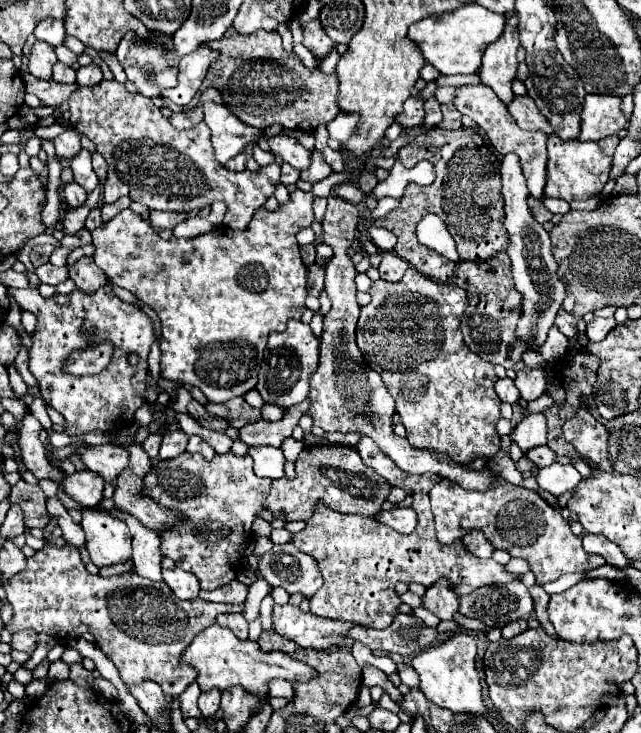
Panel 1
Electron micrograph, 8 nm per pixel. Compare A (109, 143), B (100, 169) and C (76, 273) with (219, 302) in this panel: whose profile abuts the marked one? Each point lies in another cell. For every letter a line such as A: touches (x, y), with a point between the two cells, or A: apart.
A: touches (246, 226)
B: apart
C: touches (99, 267)

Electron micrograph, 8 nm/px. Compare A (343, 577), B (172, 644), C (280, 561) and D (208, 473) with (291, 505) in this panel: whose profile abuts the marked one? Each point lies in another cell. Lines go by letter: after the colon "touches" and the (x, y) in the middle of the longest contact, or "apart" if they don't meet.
A: touches (336, 511)
B: apart
C: apart
D: touches (268, 495)

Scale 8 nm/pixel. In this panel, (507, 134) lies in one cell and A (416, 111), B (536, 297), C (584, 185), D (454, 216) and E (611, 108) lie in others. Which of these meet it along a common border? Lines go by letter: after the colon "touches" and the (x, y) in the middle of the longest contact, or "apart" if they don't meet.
A: apart
B: touches (520, 167)
C: touches (546, 166)
D: touches (488, 142)
E: apart

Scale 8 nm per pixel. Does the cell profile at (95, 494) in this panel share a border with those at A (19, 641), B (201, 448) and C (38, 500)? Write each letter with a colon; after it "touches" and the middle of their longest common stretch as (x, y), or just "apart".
A: apart
B: apart
C: apart

